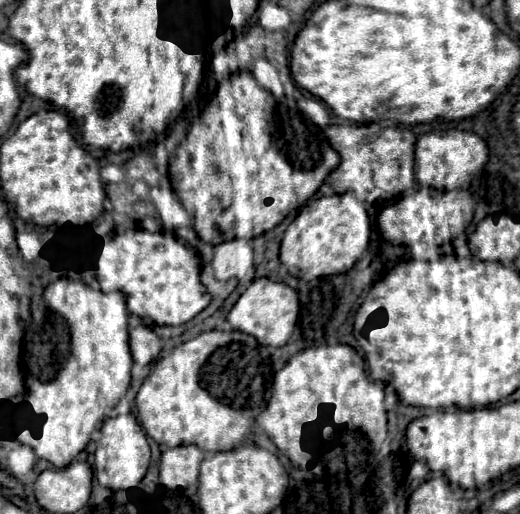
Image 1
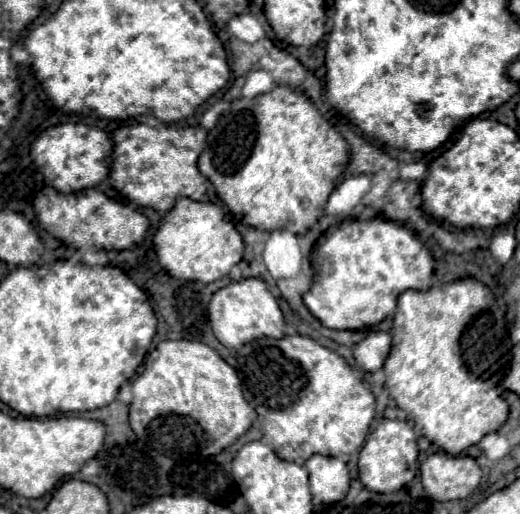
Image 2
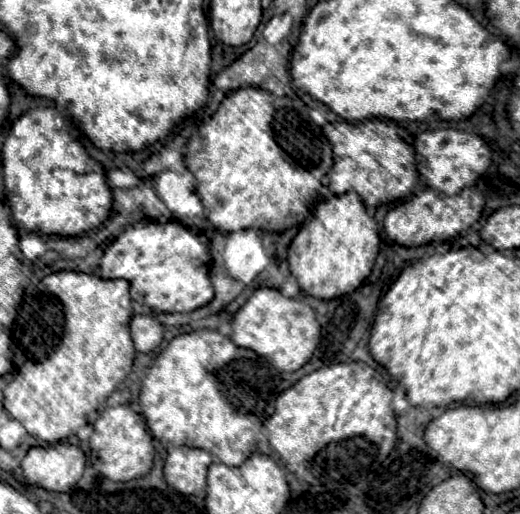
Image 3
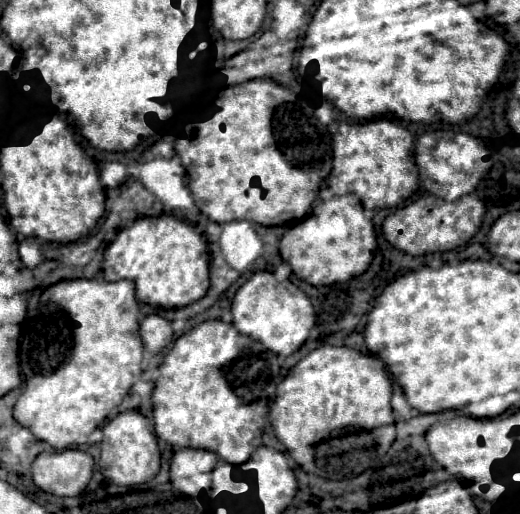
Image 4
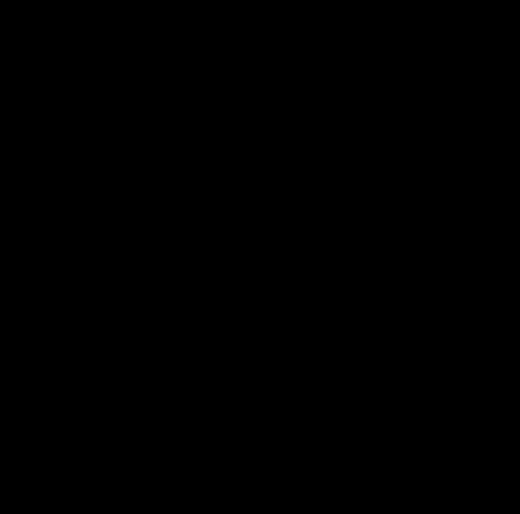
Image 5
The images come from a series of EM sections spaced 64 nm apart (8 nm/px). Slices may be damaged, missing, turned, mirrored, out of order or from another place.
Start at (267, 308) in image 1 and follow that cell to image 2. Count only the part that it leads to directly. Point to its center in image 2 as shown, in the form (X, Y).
(243, 310)

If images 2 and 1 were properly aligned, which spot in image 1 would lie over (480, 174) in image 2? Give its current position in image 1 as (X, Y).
(49, 171)

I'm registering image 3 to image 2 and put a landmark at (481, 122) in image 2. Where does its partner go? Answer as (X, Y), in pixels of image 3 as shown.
(45, 112)

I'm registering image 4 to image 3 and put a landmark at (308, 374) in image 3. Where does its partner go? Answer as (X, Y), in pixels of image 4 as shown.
(304, 356)

